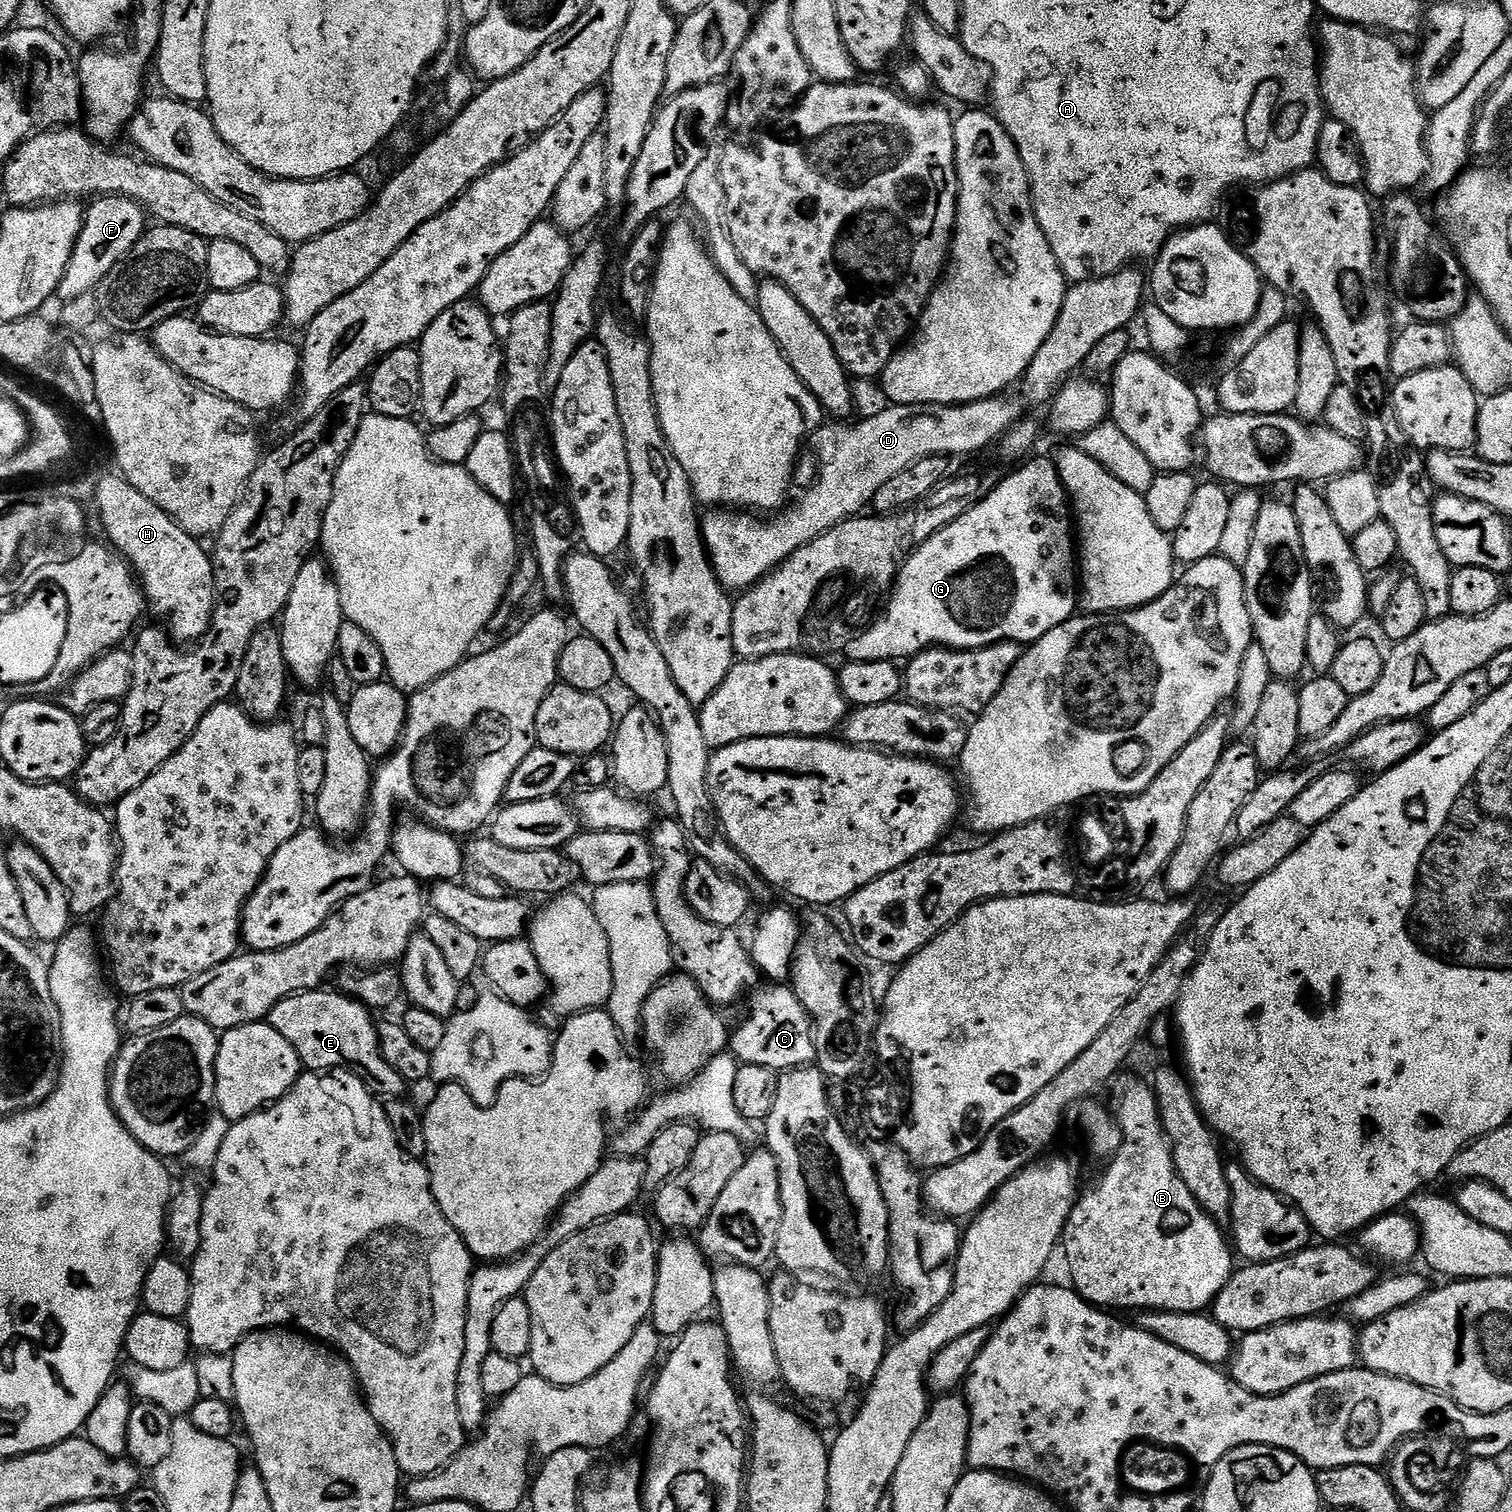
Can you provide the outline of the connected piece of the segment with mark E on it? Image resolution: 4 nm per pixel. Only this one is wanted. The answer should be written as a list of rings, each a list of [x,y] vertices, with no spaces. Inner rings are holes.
[[[324,991],[300,992],[297,996],[282,998],[278,1006],[270,1010],[266,1023],[278,1030],[278,1034],[282,1034],[282,1038],[286,1038],[290,1046],[294,1046],[305,1069],[314,1072],[353,1072],[377,1097],[403,1097],[406,1081],[382,1056],[380,1033],[377,1021],[372,1021],[373,1013],[365,1004],[343,991]]]

